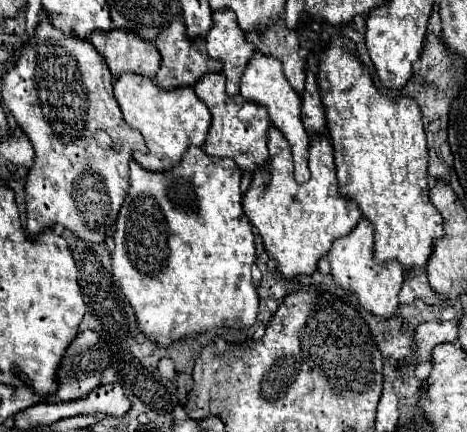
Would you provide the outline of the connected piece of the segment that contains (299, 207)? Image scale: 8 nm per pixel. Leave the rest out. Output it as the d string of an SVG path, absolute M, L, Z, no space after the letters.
M270 128L268 132L268 150L270 160L266 182L260 172L254 174L252 184L244 194L244 212L248 220L258 228L266 254L270 256L270 260L276 262L276 270L284 278L290 280L296 276L312 276L318 268L320 258L324 258L332 250L334 240L346 236L362 220L362 214L354 206L354 202L338 194L338 180L332 154L334 150L328 138L310 140L308 166L312 178L306 184L298 184L294 180L290 146L276 128Z

